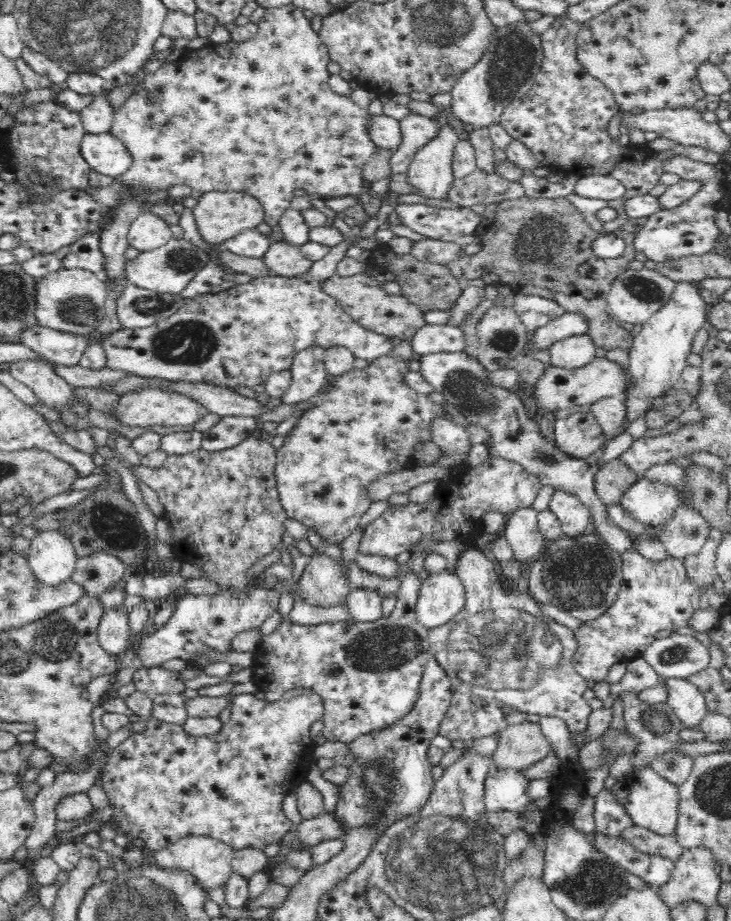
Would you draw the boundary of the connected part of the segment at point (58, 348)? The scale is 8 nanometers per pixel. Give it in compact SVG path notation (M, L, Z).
M36 324L20 332L20 343L52 364L74 366L79 364L82 354L88 350L90 339L87 335L62 332Z

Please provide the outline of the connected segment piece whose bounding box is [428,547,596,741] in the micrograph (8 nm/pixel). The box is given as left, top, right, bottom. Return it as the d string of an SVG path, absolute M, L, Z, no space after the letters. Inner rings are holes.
M469 548L457 560L453 571L460 577L466 591L464 610L450 622L428 629L430 651L452 680L455 689L450 708L440 724L439 734L450 741L476 741L486 736L498 735L508 728L503 709L506 706L514 707L526 715L558 717L566 722L571 734L586 731L593 708L583 694L596 683L582 678L571 665L578 648L573 629L543 614L541 603L531 594L518 591L518 587L507 586L507 582L499 578L498 565L487 551Z

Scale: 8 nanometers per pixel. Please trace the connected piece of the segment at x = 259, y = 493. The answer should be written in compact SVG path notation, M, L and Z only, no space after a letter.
M250 436L250 438L246 438L246 440L243 440L236 446L227 448L227 450L221 452L210 453L204 450L204 448L200 448L198 451L186 455L168 455L167 460L159 468L146 467L141 464L134 468L134 474L136 474L136 477L140 478L142 482L145 482L148 486L150 486L150 488L153 488L157 492L161 504L165 507L165 511L162 516L171 528L171 534L174 539L171 546L175 562L188 562L196 566L200 566L207 575L206 579L210 579L212 583L216 583L222 588L229 588L229 590L238 591L240 587L244 587L248 584L252 579L254 579L249 572L252 565L256 562L256 560L261 559L263 556L266 556L266 554L270 554L270 552L276 548L276 545L280 544L284 534L287 534L284 528L284 520L286 520L287 514L279 499L277 480L275 477L277 450L270 444L271 440L262 441Z

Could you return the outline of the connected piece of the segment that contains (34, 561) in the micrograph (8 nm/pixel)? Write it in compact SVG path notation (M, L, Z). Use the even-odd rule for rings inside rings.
M57 530L38 531L26 557L34 576L46 586L68 582L77 562L74 545Z

